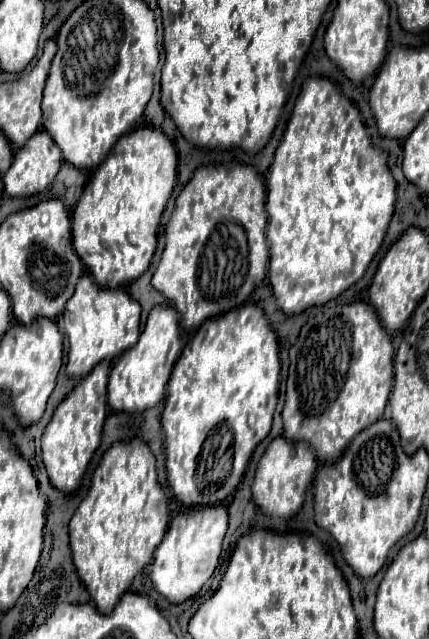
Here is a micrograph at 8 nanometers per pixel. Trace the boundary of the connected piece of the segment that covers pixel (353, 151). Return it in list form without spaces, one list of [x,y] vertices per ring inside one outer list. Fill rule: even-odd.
[[[309,77],[295,101],[293,115],[267,173],[269,213],[269,283],[279,309],[295,315],[311,305],[323,305],[363,277],[381,247],[395,209],[395,179],[387,167],[387,153],[373,147],[359,109],[327,77]]]

